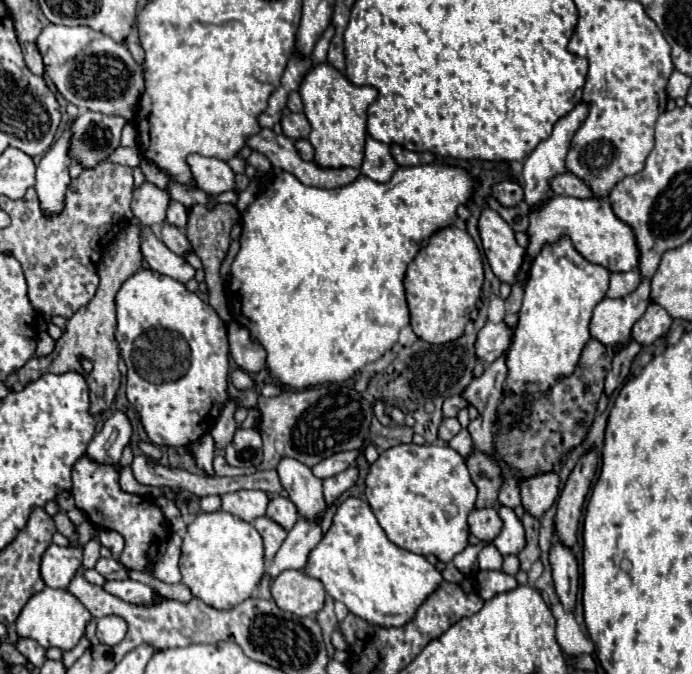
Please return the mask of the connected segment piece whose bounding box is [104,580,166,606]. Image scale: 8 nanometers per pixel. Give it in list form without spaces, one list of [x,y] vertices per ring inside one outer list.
[[[134,580],[106,582],[104,588],[106,588],[110,594],[114,594],[114,596],[118,596],[118,598],[130,602],[130,604],[144,604],[144,606],[148,606],[148,604],[156,604],[156,598],[160,598],[162,602],[166,600],[166,598],[160,596],[152,586],[142,584],[142,582],[134,582]]]

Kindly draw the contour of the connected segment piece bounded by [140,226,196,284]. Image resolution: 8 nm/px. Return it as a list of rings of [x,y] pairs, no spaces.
[[[140,226],[140,230],[142,230],[142,254],[152,270],[170,276],[174,280],[180,280],[182,284],[194,278],[196,270],[182,256],[168,250],[164,242],[158,240],[148,226]]]

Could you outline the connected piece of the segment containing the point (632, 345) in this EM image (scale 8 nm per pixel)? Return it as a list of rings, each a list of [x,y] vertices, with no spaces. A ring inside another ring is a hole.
[[[628,342],[612,360],[612,370],[608,372],[606,376],[606,388],[604,388],[604,394],[610,396],[618,386],[622,386],[630,374],[630,364],[634,360],[634,356],[640,352],[640,344],[636,342]]]

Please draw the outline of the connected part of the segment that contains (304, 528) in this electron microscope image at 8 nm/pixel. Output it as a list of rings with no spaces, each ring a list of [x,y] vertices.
[[[300,518],[296,526],[288,532],[282,548],[276,552],[268,566],[268,576],[276,578],[284,570],[302,570],[308,562],[312,548],[320,542],[320,522],[310,522]]]

